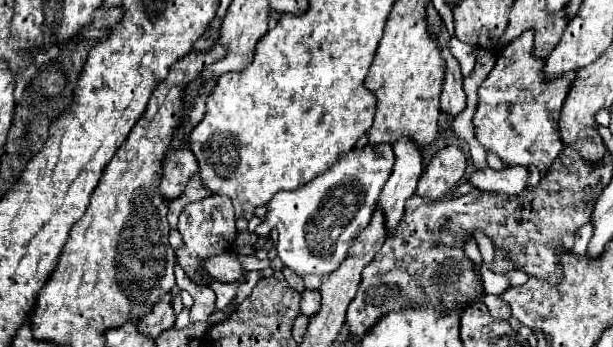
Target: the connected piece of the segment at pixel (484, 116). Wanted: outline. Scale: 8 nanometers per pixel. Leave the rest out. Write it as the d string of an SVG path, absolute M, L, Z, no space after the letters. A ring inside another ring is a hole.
M525 31L525 35L519 35L499 53L493 71L479 87L479 103L473 117L473 127L477 141L485 151L495 153L507 165L535 165L541 177L545 177L563 151L557 135L557 119L575 73L563 75L553 83L545 83L545 79L541 79L543 61L533 59L533 55L529 55L531 49L533 35Z

